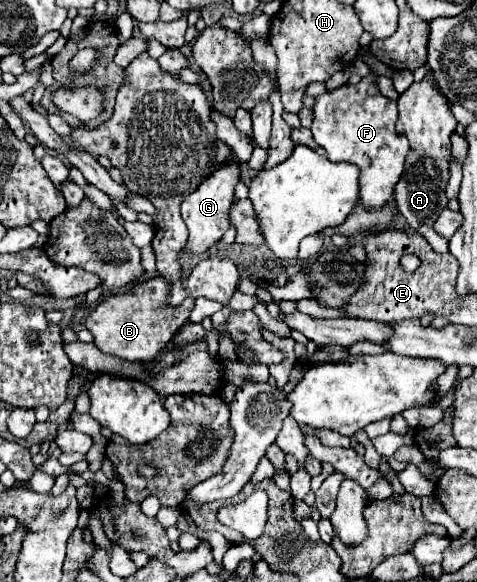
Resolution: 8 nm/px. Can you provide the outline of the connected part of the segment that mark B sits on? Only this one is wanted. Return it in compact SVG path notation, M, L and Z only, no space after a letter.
M153 277L137 283L127 293L105 297L85 319L85 327L95 337L95 345L103 353L115 355L125 361L153 361L173 339L173 335L187 323L189 313L195 305L195 301L187 297L179 307L169 307L165 303L165 289L167 287L161 287L161 277Z

